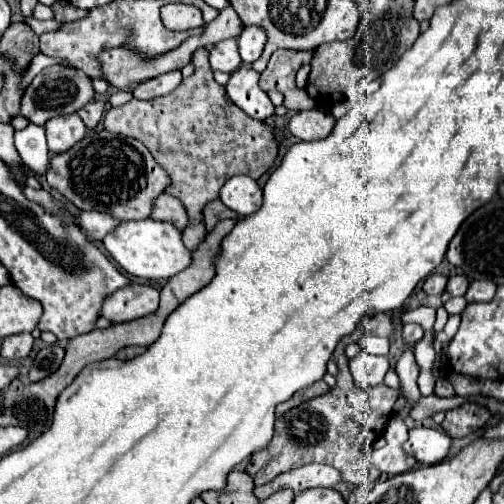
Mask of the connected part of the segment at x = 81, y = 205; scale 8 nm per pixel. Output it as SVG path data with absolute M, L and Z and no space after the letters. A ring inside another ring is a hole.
M101 130L85 136L67 152L53 154L47 184L61 192L75 208L107 212L123 222L149 218L155 198L167 190L169 178L139 140Z

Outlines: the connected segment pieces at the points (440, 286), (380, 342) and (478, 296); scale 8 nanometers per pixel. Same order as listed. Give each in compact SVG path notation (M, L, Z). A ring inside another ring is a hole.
M431 274L425 280L423 290L425 290L425 294L441 294L445 290L445 286L447 286L447 276L443 276L443 274Z
M363 334L363 338L359 340L361 348L371 352L371 354L387 354L389 352L389 340L381 338L381 336L371 336L371 334Z
M473 280L465 298L467 302L489 302L495 296L497 286L491 284L491 280Z

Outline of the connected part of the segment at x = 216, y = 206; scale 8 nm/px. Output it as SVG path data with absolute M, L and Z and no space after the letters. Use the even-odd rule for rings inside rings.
M213 200L213 202L209 202L209 204L203 208L203 218L205 218L207 232L211 232L213 226L215 226L219 220L237 218L237 214L235 214L233 210L229 210L221 200Z

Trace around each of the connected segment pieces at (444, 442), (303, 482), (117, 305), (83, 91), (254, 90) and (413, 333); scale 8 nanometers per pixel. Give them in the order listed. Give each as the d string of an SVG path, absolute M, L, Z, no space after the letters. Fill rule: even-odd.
M417 426L409 430L409 438L403 442L403 450L421 464L437 464L447 458L451 438L435 428Z
M305 464L301 468L279 474L275 480L271 480L263 486L255 486L253 494L259 500L265 500L267 496L271 496L273 492L277 492L281 488L291 488L295 494L299 494L299 492L309 490L309 488L333 488L339 482L341 482L341 476L333 466Z
M129 284L105 298L101 316L111 322L131 322L159 308L159 290L147 284Z
M49 66L43 72L39 72L27 92L23 94L21 100L21 114L33 122L43 126L49 118L53 116L63 116L63 114L73 114L87 102L95 98L95 90L91 86L91 78L75 68L63 68L63 66Z
M241 66L231 74L229 82L225 84L225 92L235 106L255 120L265 122L275 116L275 106L259 88L259 72L249 66Z
M405 324L403 326L403 340L407 344L413 344L413 342L417 342L421 338L423 338L423 328L419 324Z

